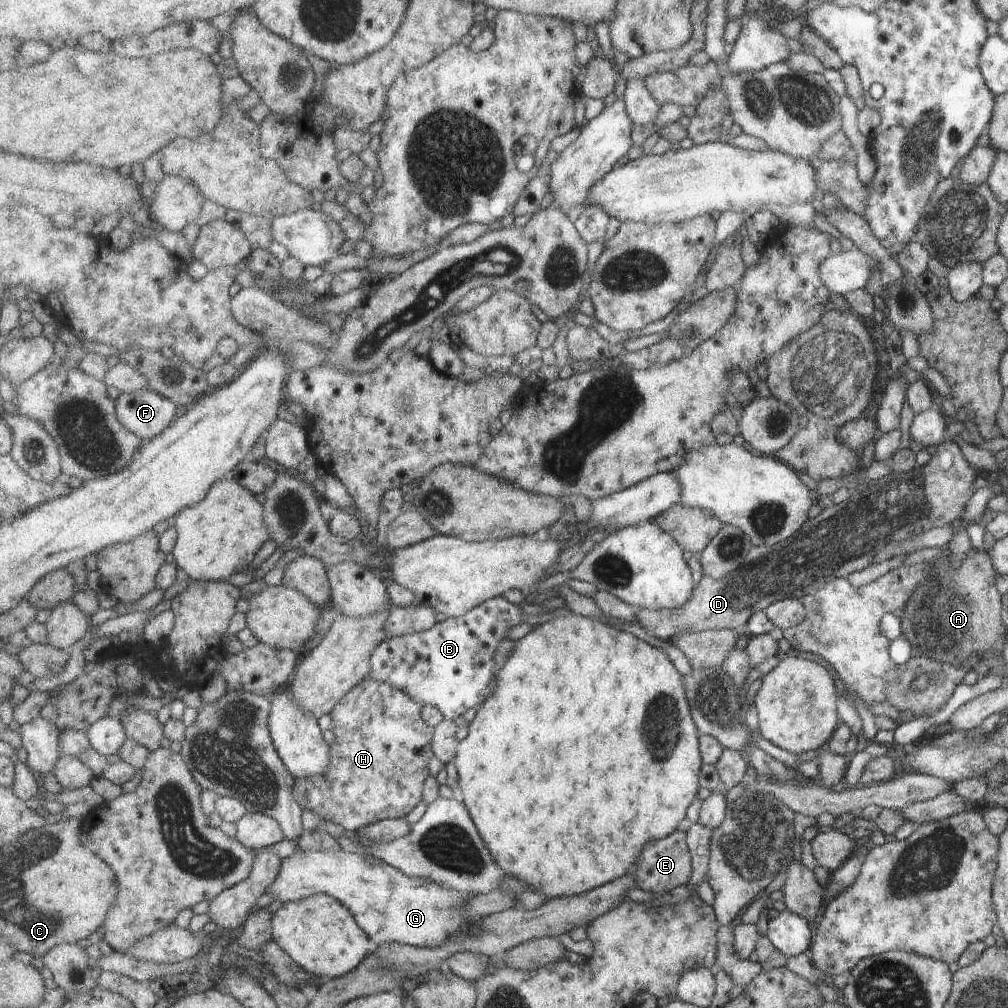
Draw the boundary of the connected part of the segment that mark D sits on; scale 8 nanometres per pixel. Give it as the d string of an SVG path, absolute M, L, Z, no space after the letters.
M944 441L937 446L936 453L923 465L906 472L889 473L878 480L872 480L862 492L852 491L848 500L825 508L816 517L808 519L792 536L776 543L754 547L747 552L740 566L733 570L728 579L716 580L704 574L697 583L693 599L684 607L677 609L636 609L639 623L648 634L673 642L682 633L699 633L714 629L743 629L752 616L773 602L784 598L802 598L824 588L831 580L846 578L853 572L861 571L868 565L878 565L892 558L896 549L913 536L929 530L951 525L954 520L962 520L965 506L975 491L974 480L983 475L964 459L960 447L954 441Z

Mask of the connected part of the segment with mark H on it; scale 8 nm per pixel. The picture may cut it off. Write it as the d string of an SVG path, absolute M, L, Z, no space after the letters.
M371 676L365 678L357 687L354 687L331 712L332 730L335 733L336 740L335 743L331 745L330 766L323 777L306 777L296 780L296 784L294 785L294 796L297 797L298 802L304 809L312 810L314 813L318 813L327 822L342 825L349 831L358 832L360 829L367 828L384 819L406 818L418 804L422 804L422 802L425 803L425 784L431 777L430 762L437 756L433 747L434 735L437 730L425 719L425 716L423 715L424 708L425 705L418 699L415 699L410 693L407 693L404 689L396 686L393 682L379 681Z

